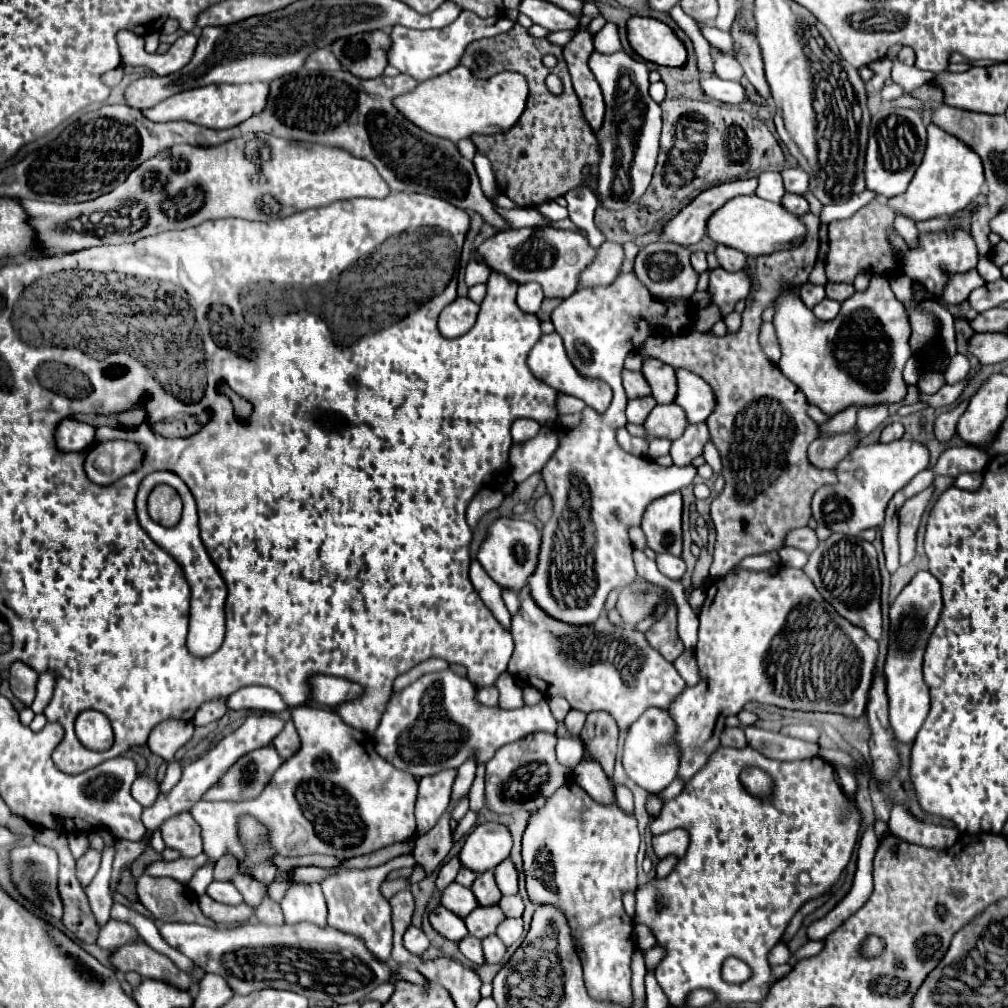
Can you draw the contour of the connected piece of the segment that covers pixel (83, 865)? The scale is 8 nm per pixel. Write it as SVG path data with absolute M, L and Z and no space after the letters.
M89 848L89 852L85 852L77 860L77 878L83 886L87 886L95 878L95 874L99 872L99 864L101 864L101 852L95 848Z

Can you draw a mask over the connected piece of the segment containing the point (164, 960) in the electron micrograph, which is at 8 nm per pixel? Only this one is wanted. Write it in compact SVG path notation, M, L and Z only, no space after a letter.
M127 944L113 952L111 962L123 974L129 970L135 970L143 978L161 980L181 990L189 990L205 974L201 968L195 968L193 978L191 978L189 974L181 972L167 956L155 952L147 944Z

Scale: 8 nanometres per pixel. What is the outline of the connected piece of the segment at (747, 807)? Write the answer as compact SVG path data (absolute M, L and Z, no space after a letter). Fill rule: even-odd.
M721 746L709 764L697 772L683 792L665 802L659 816L650 824L653 835L673 828L685 828L691 836L685 858L667 878L653 878L647 886L635 892L637 898L637 924L647 924L653 932L657 946L665 950L665 958L655 968L655 978L673 1006L681 1006L685 996L695 988L711 990L717 1002L759 1002L761 996L773 984L767 954L785 934L791 918L797 910L813 900L825 896L839 880L841 872L849 864L861 828L861 812L843 790L839 790L833 778L833 766L823 758L805 760L771 760L751 746L725 748ZM755 766L773 778L773 792L769 796L753 796L745 790L739 776L745 768ZM735 956L753 968L753 980L733 986L721 978L723 960Z

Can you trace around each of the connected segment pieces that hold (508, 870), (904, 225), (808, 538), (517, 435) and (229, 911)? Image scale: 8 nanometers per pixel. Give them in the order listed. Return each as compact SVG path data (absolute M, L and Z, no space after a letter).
M509 858L495 868L495 880L503 894L517 894L517 870Z
M896 215L894 227L907 243L908 248L913 249L918 246L917 239L919 231L915 222L904 216Z
M803 526L803 528L795 528L795 530L787 532L783 544L785 546L791 546L791 548L799 548L799 550L811 554L819 546L819 540L815 536L815 530Z
M519 418L519 420L515 420L513 426L511 426L513 442L531 440L533 436L537 436L537 432L539 432L539 422L529 420L529 418Z
M203 894L199 898L199 908L201 912L215 920L217 924L235 924L235 922L245 922L247 918L251 918L255 914L255 908L249 904L239 904L239 906L229 906L229 904L221 904L217 900L213 900L211 896Z

